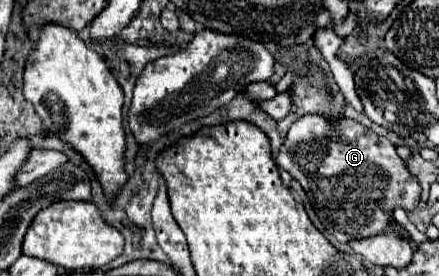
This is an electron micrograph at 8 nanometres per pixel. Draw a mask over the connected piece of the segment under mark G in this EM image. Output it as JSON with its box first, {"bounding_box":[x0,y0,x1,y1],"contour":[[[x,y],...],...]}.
{"bounding_box":[276,114,422,242],"contour":[[[304,114],[290,126],[276,164],[302,184],[324,230],[338,242],[370,238],[390,226],[402,240],[412,240],[408,230],[394,222],[392,212],[396,208],[404,212],[416,208],[422,196],[418,178],[408,170],[388,138],[378,136],[360,122],[342,118],[332,130],[330,120],[322,114]]]}

